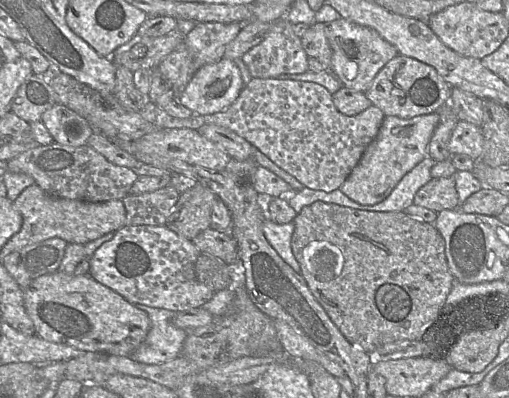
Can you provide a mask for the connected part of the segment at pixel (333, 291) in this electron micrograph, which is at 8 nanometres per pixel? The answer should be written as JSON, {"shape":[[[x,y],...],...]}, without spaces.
{"shape":[[[316,201],[304,206],[293,220],[294,231],[291,237],[291,248],[300,266],[300,274],[310,291],[324,308],[333,323],[342,334],[354,345],[372,354],[378,348],[401,340],[421,340],[426,328],[438,318],[448,296],[454,277],[451,274],[445,256],[444,240],[434,224],[411,217],[404,211],[374,212]]]}

